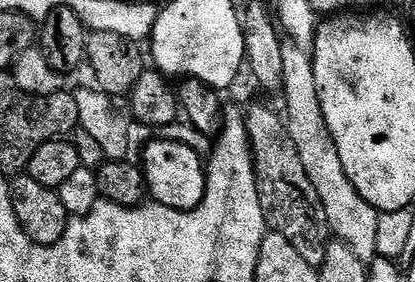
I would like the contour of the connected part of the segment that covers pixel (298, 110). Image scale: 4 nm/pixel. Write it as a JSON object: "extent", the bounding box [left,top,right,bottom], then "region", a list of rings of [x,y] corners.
{"extent":[281,46,380,261],"region":[[[284,46],[284,85],[281,94],[286,95],[286,128],[296,144],[296,153],[300,153],[304,173],[308,173],[308,181],[312,181],[312,189],[316,189],[320,205],[324,205],[324,213],[326,220],[330,222],[333,238],[339,243],[346,243],[348,249],[356,253],[356,257],[364,261],[374,259],[378,255],[376,229],[380,212],[368,205],[364,197],[360,197],[360,193],[344,173],[344,165],[332,141],[328,121],[324,121],[324,109],[320,109],[320,93],[316,89],[313,58],[301,47]]]}

